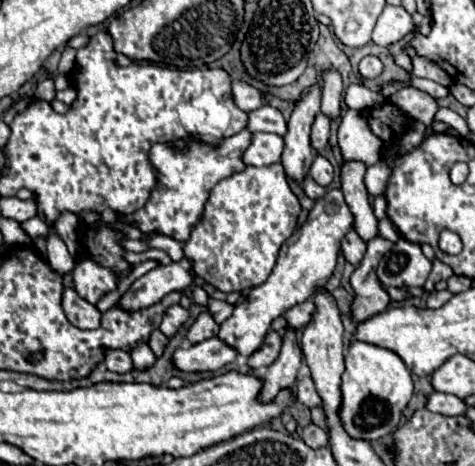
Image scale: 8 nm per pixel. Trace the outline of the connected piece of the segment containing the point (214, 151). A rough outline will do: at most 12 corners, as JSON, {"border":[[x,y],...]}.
{"border":[[252,132],[218,148],[188,140],[150,150],[158,184],[142,232],[186,242],[216,182],[246,168]]}

